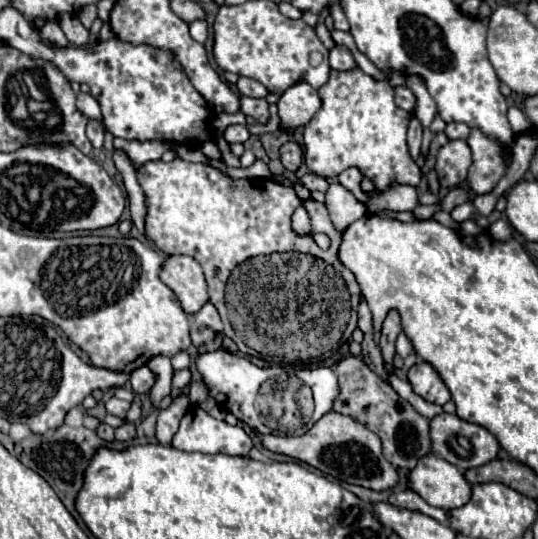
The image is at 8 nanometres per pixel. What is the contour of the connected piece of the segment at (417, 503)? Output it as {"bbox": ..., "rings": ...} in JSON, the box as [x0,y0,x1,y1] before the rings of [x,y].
{"bbox":[390,489,448,523],"rings":[[[406,489],[406,491],[402,491],[402,493],[392,493],[392,495],[390,495],[390,503],[396,505],[396,507],[402,507],[402,509],[420,511],[420,513],[424,513],[424,515],[430,515],[430,517],[438,519],[440,523],[448,523],[448,511],[428,505],[418,493],[414,493],[414,491],[410,491],[410,489]]]}

